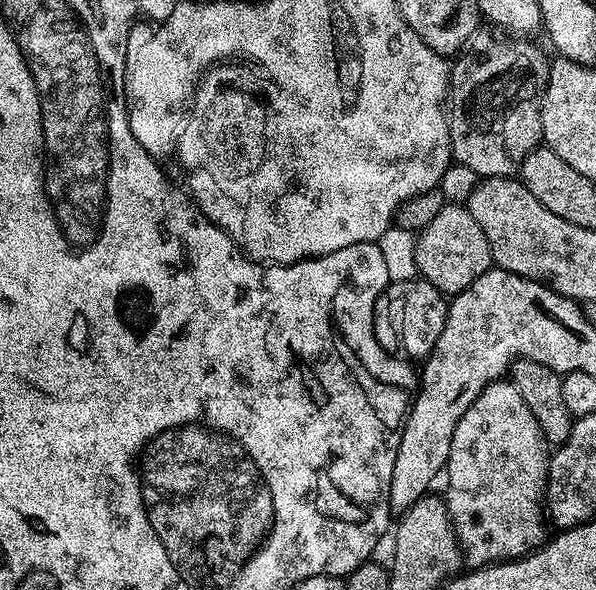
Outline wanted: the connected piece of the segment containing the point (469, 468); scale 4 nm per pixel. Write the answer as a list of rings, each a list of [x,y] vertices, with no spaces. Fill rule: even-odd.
[[[492,381],[467,407],[455,435],[451,435],[449,490],[444,490],[443,496],[464,560],[470,566],[514,561],[545,544],[543,502],[550,456],[550,446],[535,423],[535,415],[512,381]]]

